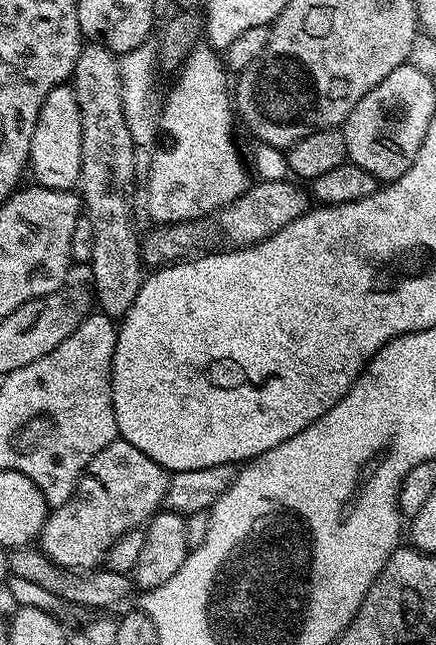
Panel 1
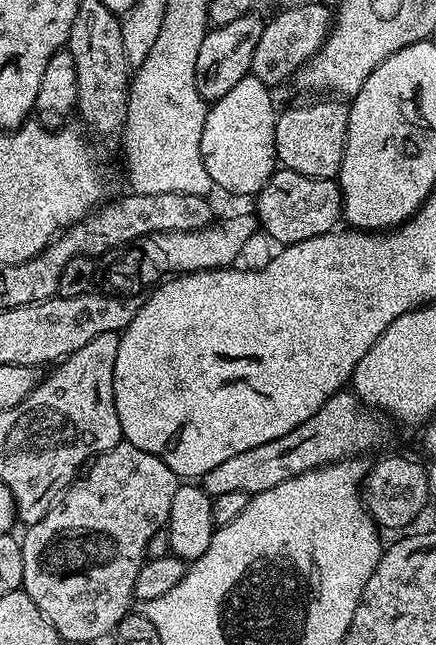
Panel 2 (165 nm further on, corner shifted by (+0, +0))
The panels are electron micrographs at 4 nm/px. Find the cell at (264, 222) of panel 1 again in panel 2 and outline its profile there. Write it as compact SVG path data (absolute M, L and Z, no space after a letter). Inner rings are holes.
M253 213L236 214L222 221L213 221L206 227L192 231L160 231L141 236L127 247L122 258L108 270L108 280L120 290L130 290L137 281L147 286L162 279L185 272L212 271L231 267L245 248L248 240L258 230L258 221Z

